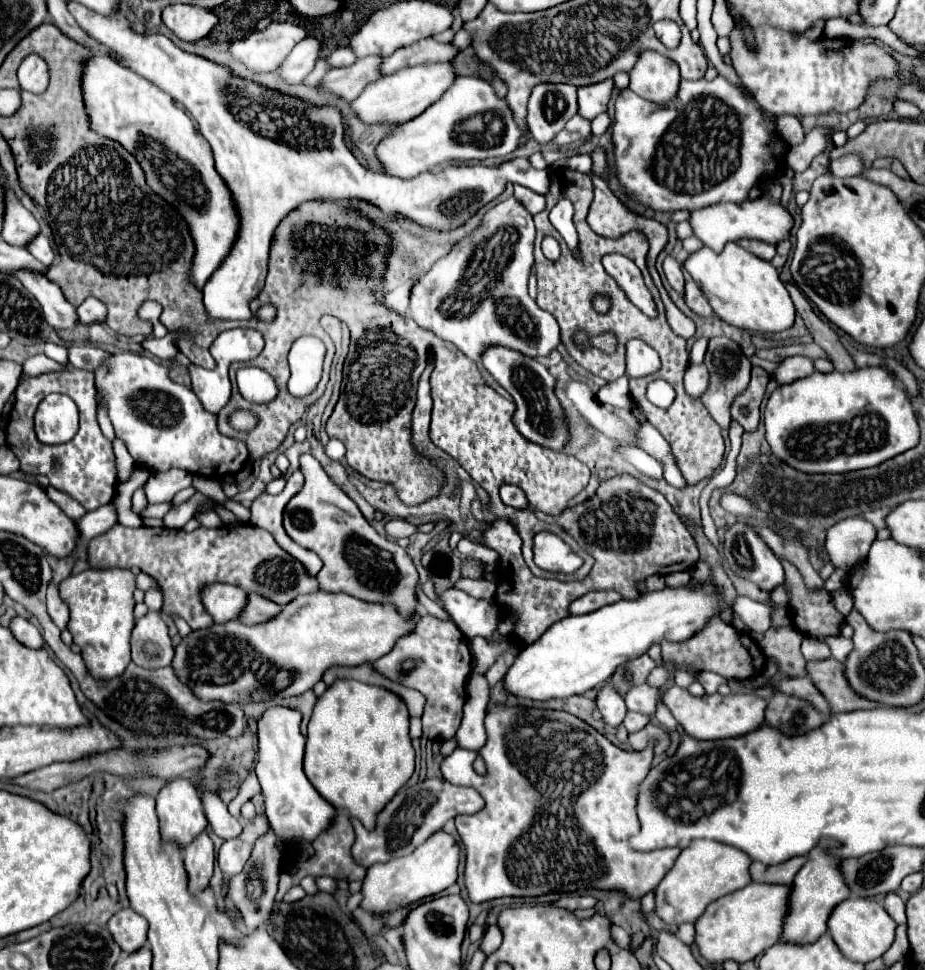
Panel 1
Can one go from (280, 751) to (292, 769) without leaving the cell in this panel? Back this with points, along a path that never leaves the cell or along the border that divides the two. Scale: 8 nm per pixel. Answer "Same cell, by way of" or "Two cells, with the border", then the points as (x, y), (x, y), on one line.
Same cell, by way of (286, 760)

